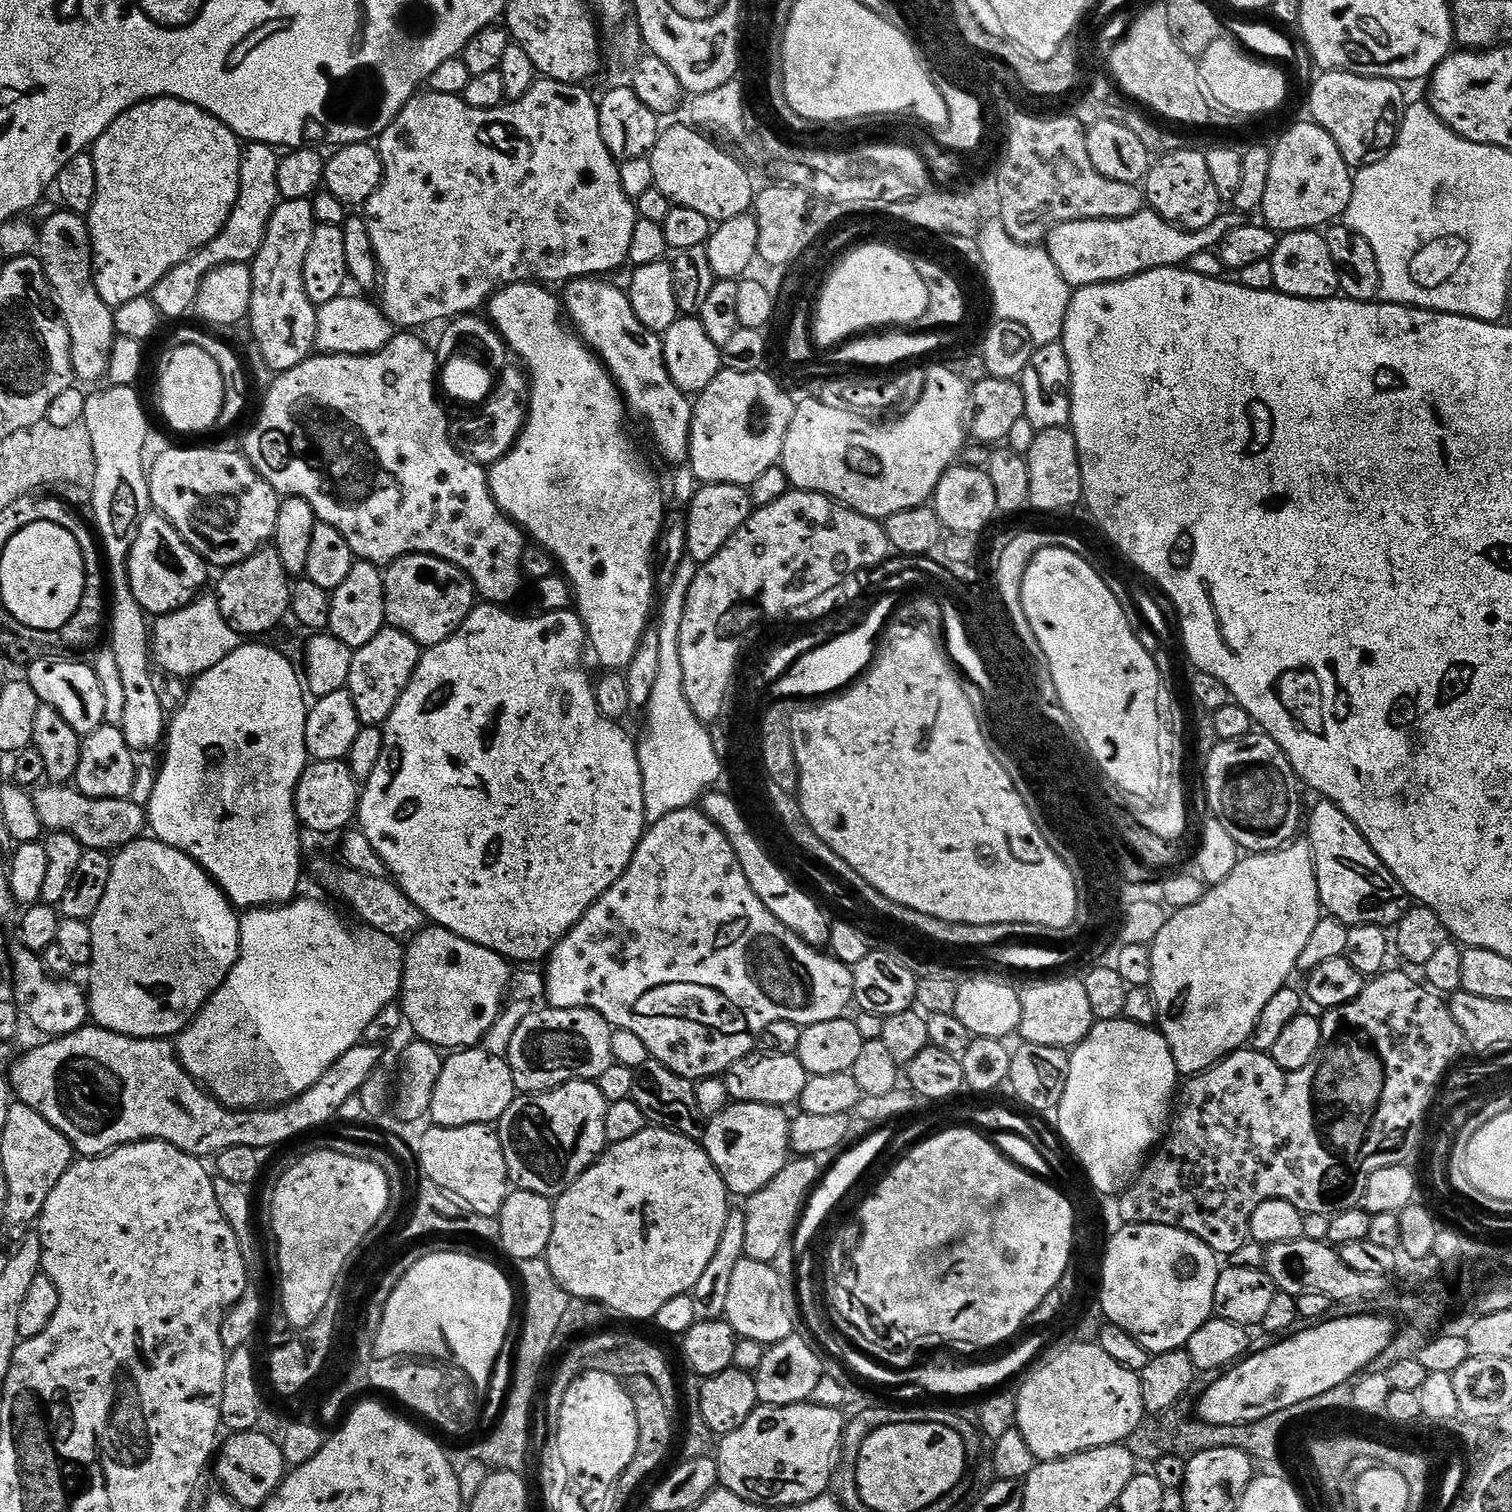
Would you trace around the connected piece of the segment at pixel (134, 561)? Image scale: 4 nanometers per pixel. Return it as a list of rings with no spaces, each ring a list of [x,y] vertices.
[[[149,514],[141,522],[134,546],[129,552],[128,574],[134,597],[153,617],[176,612],[197,599],[200,587],[208,580],[210,565],[174,530],[165,516]]]

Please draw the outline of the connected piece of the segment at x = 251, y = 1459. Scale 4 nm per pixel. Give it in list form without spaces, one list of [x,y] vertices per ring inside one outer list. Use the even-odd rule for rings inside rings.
[[[264,1430],[254,1432],[237,1432],[227,1437],[229,1440],[219,1445],[218,1455],[214,1460],[216,1476],[220,1479],[219,1487],[227,1492],[233,1500],[237,1500],[244,1509],[263,1509],[270,1497],[280,1488],[286,1475],[281,1445],[264,1433]]]

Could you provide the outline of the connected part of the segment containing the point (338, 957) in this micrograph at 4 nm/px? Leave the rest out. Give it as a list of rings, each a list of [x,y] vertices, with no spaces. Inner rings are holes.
[[[297,898],[290,904],[277,904],[270,908],[249,908],[240,916],[240,957],[230,970],[228,980],[209,998],[192,1023],[180,1033],[174,1047],[180,1064],[196,1079],[196,1083],[211,1092],[229,1110],[259,1110],[265,1106],[283,1106],[317,1084],[329,1068],[336,1065],[350,1050],[365,1039],[367,1027],[386,1007],[397,1003],[404,987],[404,953],[401,941],[381,932],[360,926],[355,932],[338,913],[327,908],[320,900]]]

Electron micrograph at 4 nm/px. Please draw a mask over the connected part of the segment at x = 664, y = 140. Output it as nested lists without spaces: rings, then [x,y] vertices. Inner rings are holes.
[[[685,124],[665,127],[656,139],[650,153],[653,185],[662,190],[673,205],[690,206],[690,210],[706,214],[706,218],[713,222],[745,215],[754,204],[752,180],[747,170],[730,153],[723,152],[715,139]]]

